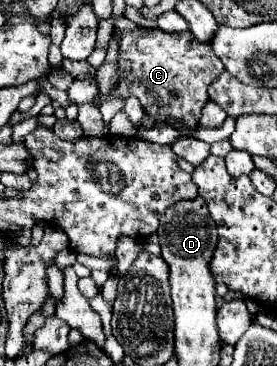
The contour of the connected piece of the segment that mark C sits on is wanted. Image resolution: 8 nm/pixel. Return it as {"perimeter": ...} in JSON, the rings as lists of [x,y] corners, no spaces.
{"perimeter":[[[116,19],[114,31],[120,35],[118,95],[136,95],[150,117],[176,117],[186,125],[198,125],[202,107],[208,101],[208,85],[224,71],[224,63],[214,55],[212,47],[200,43],[190,31],[166,33],[160,29],[144,29],[130,19]]]}

